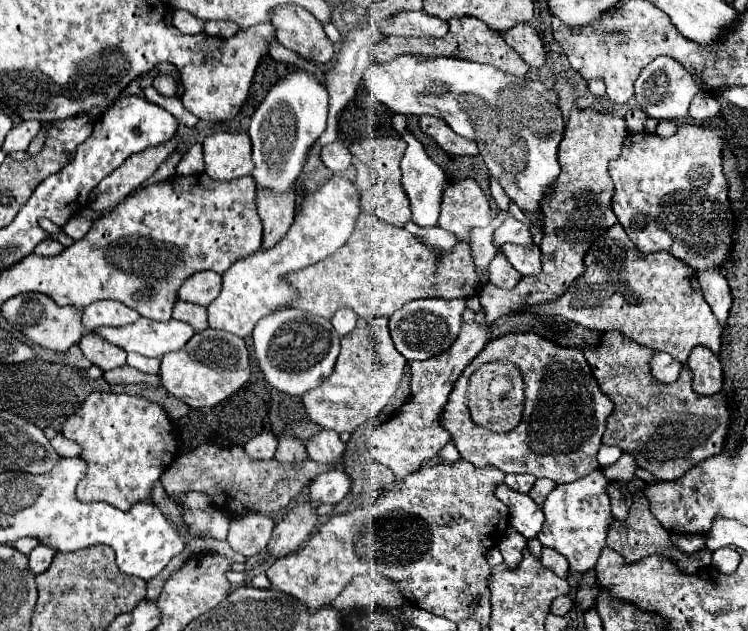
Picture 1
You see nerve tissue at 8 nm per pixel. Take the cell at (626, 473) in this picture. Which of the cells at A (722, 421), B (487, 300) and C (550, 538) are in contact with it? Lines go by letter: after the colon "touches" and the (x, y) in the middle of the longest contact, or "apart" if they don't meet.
A: touches (633, 457)
B: apart
C: touches (605, 474)

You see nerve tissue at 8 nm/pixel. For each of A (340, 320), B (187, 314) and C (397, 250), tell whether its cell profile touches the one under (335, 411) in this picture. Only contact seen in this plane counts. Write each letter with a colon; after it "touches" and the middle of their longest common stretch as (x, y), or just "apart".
A: touches (353, 330)
B: apart
C: touches (373, 316)

